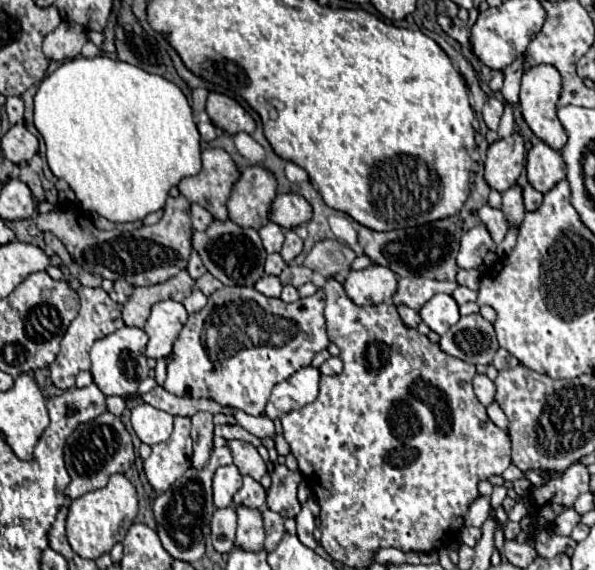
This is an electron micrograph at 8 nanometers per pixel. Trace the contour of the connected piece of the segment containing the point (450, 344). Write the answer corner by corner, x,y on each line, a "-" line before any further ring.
479,313
461,317
439,341
441,349
467,363
491,365
495,351
499,349
493,325

